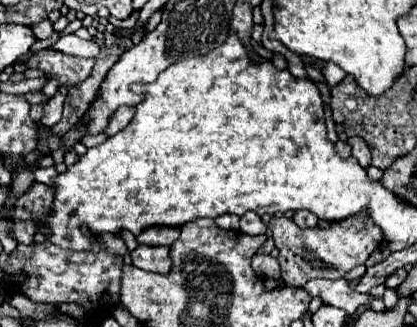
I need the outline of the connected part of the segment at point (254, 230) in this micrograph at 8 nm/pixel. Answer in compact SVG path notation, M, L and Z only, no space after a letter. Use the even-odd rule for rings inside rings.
M248 211L246 215L240 217L240 231L246 235L264 235L266 225L262 223L262 219L254 211Z

